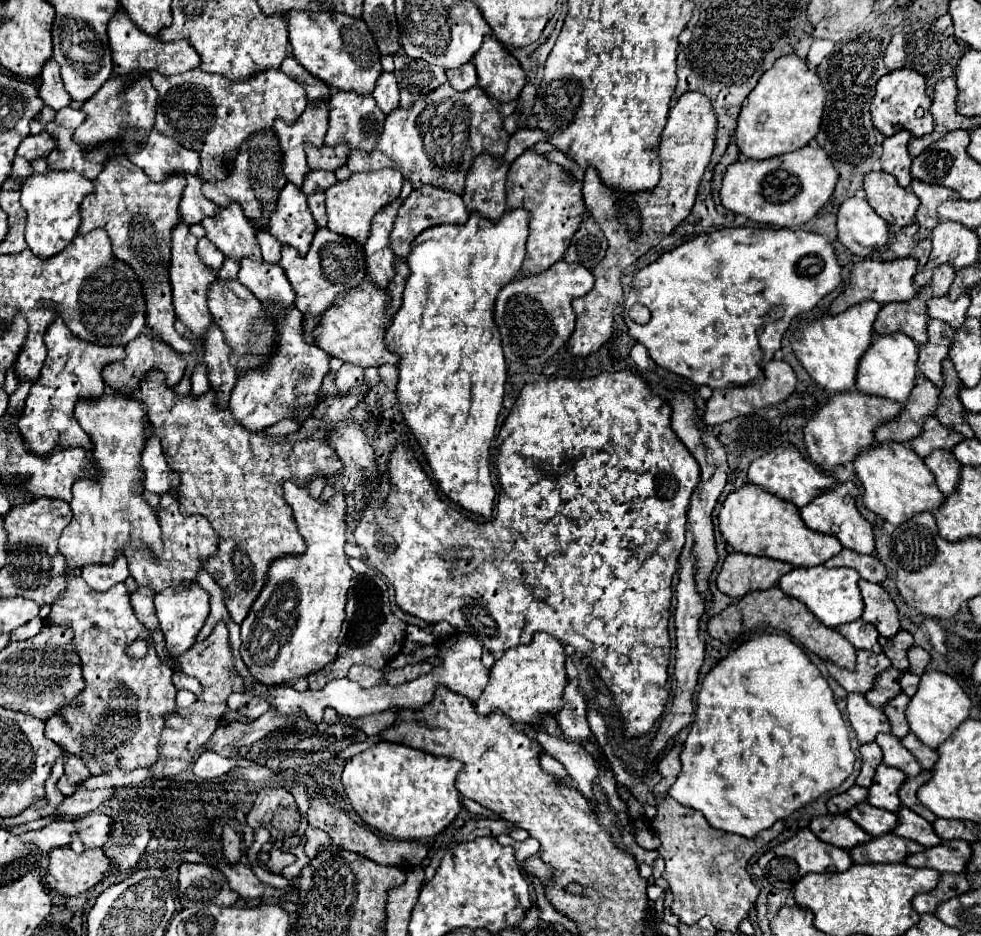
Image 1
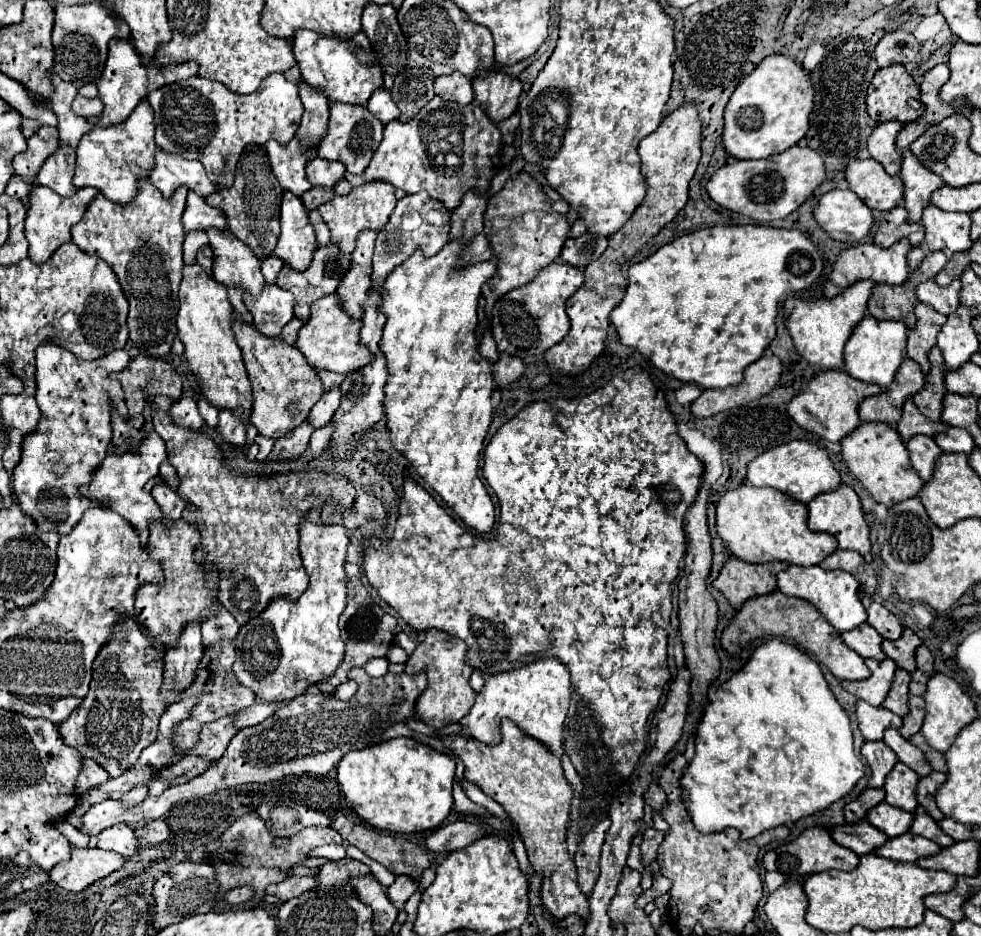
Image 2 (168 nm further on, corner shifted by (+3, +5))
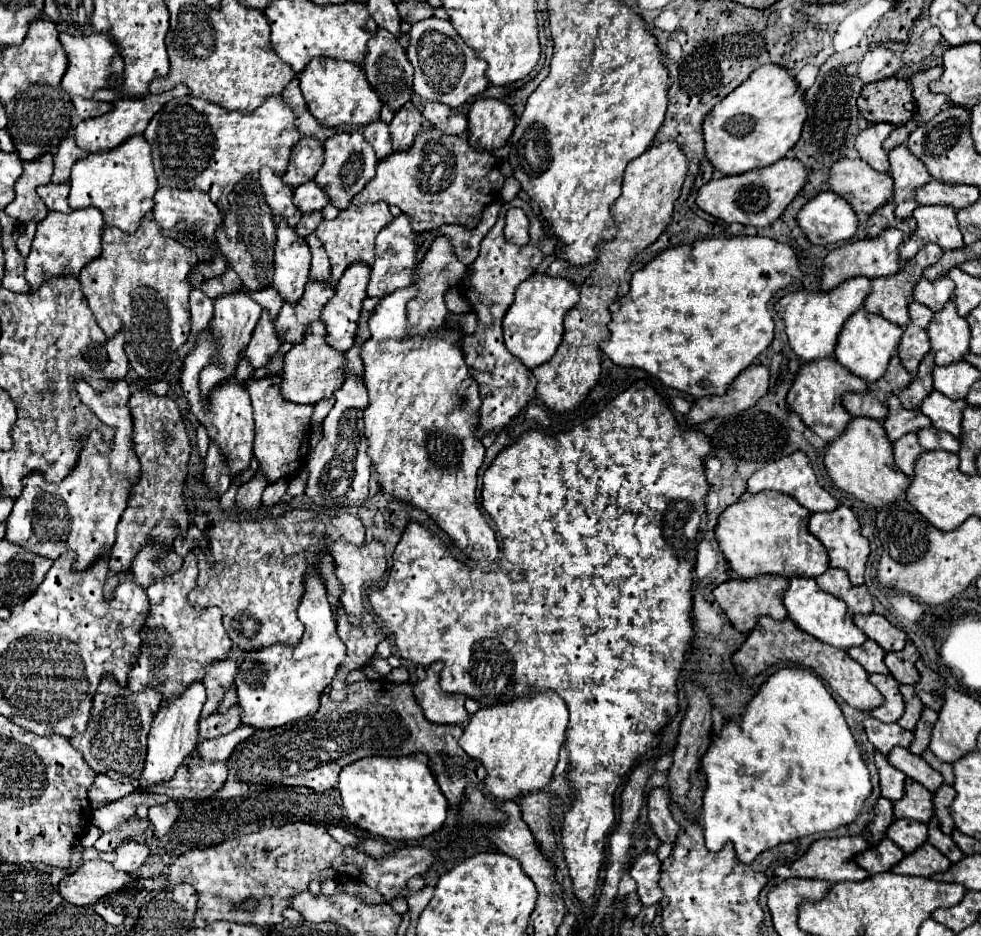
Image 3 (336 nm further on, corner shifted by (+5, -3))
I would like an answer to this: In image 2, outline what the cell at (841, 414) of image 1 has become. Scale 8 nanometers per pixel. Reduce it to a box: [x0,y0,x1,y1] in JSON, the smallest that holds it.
[788,370,882,444]

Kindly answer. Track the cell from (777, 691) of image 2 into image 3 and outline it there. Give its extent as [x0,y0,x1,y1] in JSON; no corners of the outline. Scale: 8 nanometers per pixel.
[702,668,872,866]

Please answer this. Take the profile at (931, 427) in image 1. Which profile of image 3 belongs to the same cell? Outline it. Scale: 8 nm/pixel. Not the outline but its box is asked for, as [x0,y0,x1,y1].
[884,394,930,442]

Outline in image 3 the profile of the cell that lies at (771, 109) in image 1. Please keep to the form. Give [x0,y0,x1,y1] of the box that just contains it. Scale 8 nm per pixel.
[702,64,806,176]

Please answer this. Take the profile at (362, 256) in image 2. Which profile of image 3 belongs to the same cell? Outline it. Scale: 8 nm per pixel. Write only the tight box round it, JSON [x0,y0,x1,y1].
[320,262,370,352]

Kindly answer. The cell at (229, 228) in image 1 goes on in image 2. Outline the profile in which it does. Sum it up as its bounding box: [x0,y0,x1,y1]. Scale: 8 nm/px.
[206,228,264,296]

